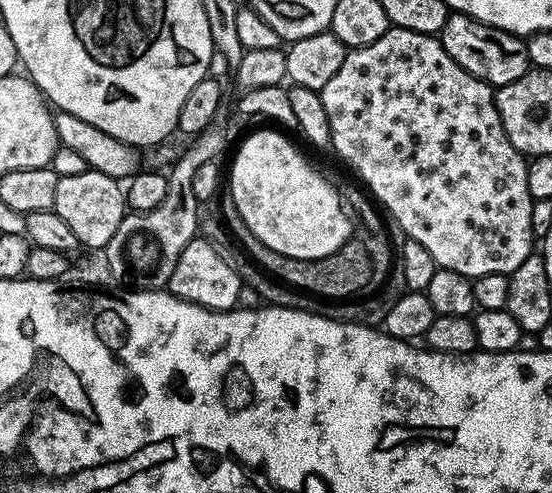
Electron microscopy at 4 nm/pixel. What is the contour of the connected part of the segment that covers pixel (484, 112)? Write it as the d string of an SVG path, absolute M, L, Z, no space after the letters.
M390 26L389 31L383 33L383 37L379 37L379 41L371 41L371 45L366 47L354 47L346 50L343 65L339 65L339 73L335 73L335 77L331 77L331 81L327 81L327 85L323 85L319 94L323 101L323 109L327 111L327 121L331 129L329 141L332 150L337 150L338 157L362 179L360 182L367 188L368 194L382 208L385 206L389 210L390 217L406 231L404 234L408 238L419 241L419 245L423 245L423 249L427 249L427 253L431 253L438 268L446 267L455 273L463 273L470 277L487 273L509 276L512 271L519 269L519 265L523 265L523 261L527 261L529 255L534 254L535 236L531 225L531 213L535 200L527 189L529 164L526 156L517 151L515 145L511 145L511 141L503 129L501 118L497 112L494 88L490 87L488 83L484 83L479 77L467 73L467 69L455 65L455 61L451 61L451 57L447 53L447 49L443 49L440 38L415 33L411 29Z

